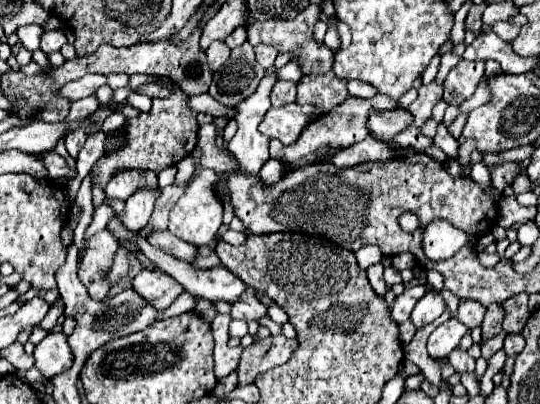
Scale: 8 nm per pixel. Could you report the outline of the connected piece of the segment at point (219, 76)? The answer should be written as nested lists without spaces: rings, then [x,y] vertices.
[[[244,41],[240,47],[232,49],[224,67],[214,73],[208,93],[222,105],[234,107],[256,91],[262,75],[264,69],[254,59],[254,47]]]

